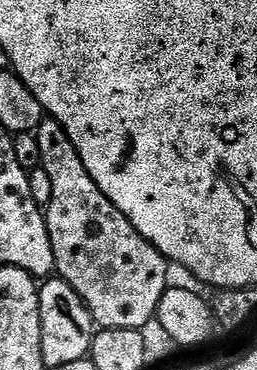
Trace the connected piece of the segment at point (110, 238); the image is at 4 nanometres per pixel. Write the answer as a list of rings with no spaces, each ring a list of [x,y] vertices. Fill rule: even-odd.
[[[45,118],[40,121],[36,131],[34,133],[36,141],[38,142],[38,150],[40,151],[40,162],[42,165],[42,171],[48,175],[48,181],[52,187],[52,197],[48,199],[46,207],[43,209],[44,221],[48,227],[48,234],[50,236],[50,246],[54,258],[54,268],[59,276],[59,279],[64,280],[71,288],[76,291],[76,299],[82,305],[85,304],[88,307],[88,312],[94,319],[100,323],[101,329],[105,328],[135,328],[137,330],[147,329],[147,324],[153,323],[156,307],[158,302],[162,298],[164,289],[169,287],[170,280],[168,280],[168,268],[170,269],[169,261],[165,260],[162,253],[160,253],[154,245],[148,240],[136,233],[134,226],[124,216],[117,214],[115,211],[109,210],[110,205],[107,198],[98,190],[98,186],[90,178],[88,171],[82,166],[80,161],[80,155],[77,154],[76,148],[70,142],[70,138],[64,133],[64,127],[51,118]]]

